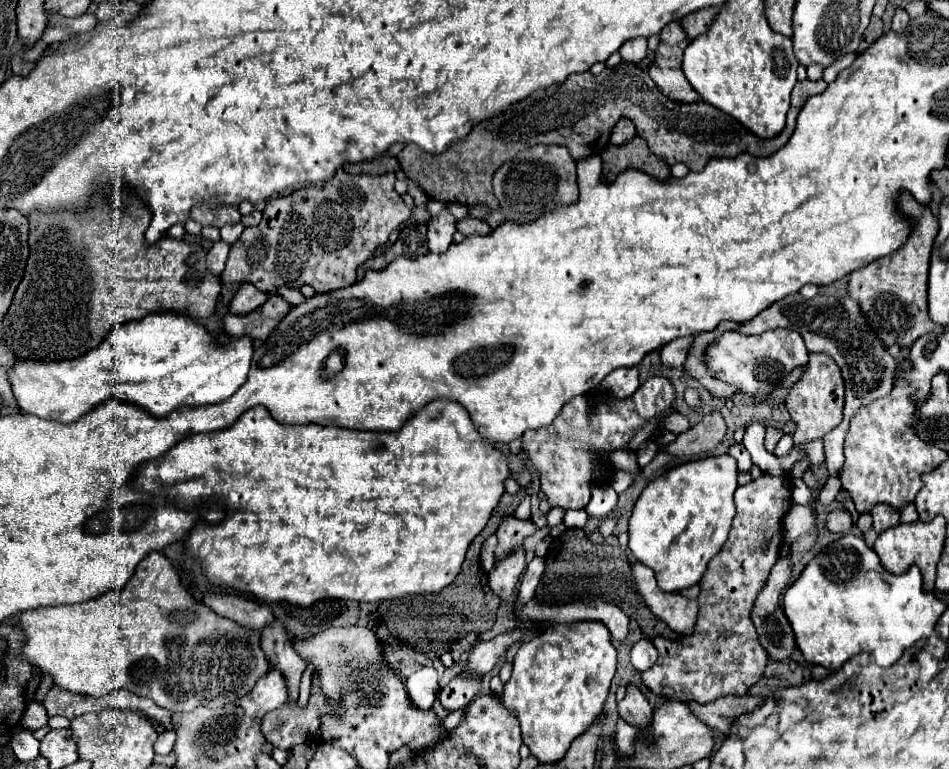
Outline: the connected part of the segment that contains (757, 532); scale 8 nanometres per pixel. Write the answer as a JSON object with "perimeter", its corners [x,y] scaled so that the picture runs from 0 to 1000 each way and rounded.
{"perimeter":[[[802,616],[798,624],[779,632],[774,640],[774,658],[777,671],[768,702],[747,731],[743,749],[737,754],[737,801],[730,824],[713,832],[703,832],[699,827],[688,830],[694,856],[678,874],[678,887],[682,895],[705,910],[728,908],[745,915],[766,902],[787,902],[787,897],[804,879],[810,861],[810,850],[798,832],[789,796],[802,759],[823,723],[825,676],[836,658],[831,619]]]}

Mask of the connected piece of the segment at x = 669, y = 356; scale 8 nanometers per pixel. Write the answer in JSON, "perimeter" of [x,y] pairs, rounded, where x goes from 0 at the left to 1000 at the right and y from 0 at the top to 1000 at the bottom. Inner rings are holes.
{"perimeter":[[[722,437],[722,440],[713,440],[713,442],[705,445],[703,450],[699,450],[697,453],[697,473],[705,476],[705,479],[720,476],[728,445],[730,445],[730,437]]]}

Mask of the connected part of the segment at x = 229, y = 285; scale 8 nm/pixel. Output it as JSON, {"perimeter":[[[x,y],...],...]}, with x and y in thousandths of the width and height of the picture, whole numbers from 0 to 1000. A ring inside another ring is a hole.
{"perimeter":[[[359,221],[351,229],[351,234],[345,234],[338,242],[321,242],[305,255],[286,260],[277,273],[275,291],[269,296],[258,296],[254,309],[243,320],[237,351],[233,356],[235,390],[241,393],[248,385],[250,367],[264,367],[279,382],[288,382],[294,375],[317,375],[319,369],[330,372],[336,382],[370,372],[374,367],[376,349],[387,341],[393,328],[410,312],[412,302],[433,278],[425,257],[416,250],[416,234],[416,226],[370,229]]]}

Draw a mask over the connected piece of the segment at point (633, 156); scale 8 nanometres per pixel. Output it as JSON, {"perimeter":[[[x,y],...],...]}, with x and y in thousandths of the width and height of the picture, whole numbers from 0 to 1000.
{"perimeter":[[[673,177],[654,190],[640,190],[633,200],[633,208],[635,208],[635,234],[642,239],[650,231],[650,226],[665,218],[675,221],[692,234],[703,234],[707,226],[705,216],[692,203],[688,203],[682,192],[682,185]]]}

